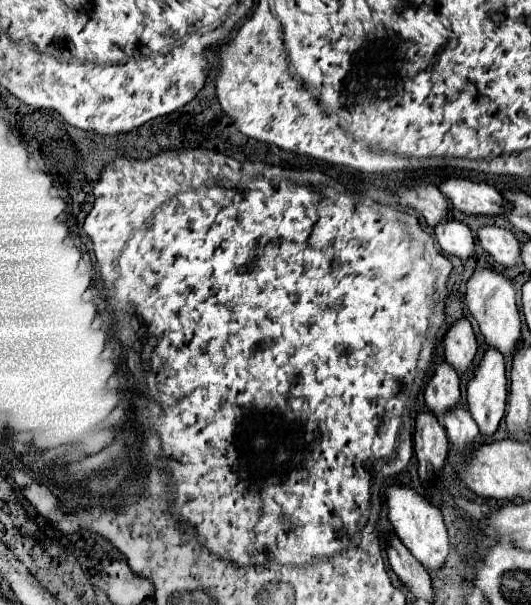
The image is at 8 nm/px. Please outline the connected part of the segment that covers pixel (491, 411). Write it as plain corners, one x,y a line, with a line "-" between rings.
488,349
474,377
468,381
468,411
482,435
496,433
506,407
506,367
496,349

